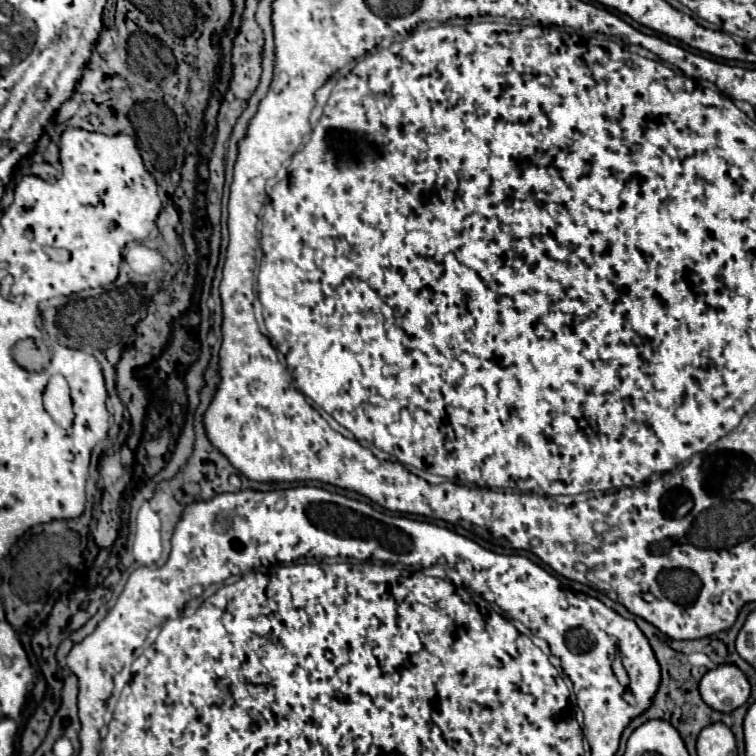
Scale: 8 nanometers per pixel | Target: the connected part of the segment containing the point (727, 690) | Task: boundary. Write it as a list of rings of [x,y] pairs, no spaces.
[[[722,664],[704,674],[700,680],[700,694],[710,708],[728,714],[748,700],[750,684],[740,668]]]

